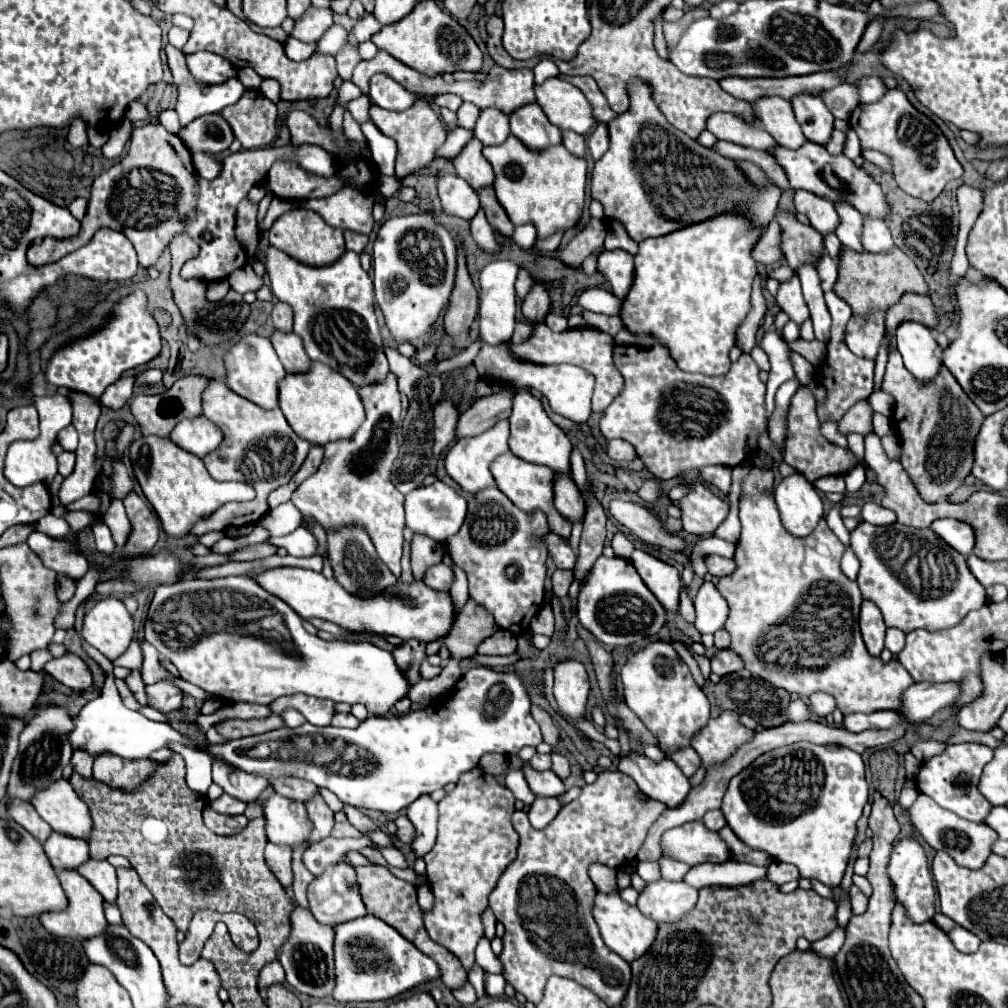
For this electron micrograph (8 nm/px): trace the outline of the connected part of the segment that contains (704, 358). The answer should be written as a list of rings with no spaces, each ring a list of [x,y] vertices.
[[[726,213],[664,237],[644,239],[634,255],[634,283],[620,311],[620,319],[636,337],[636,345],[646,349],[652,349],[654,343],[664,345],[682,371],[726,375],[730,369],[728,351],[736,345],[736,329],[750,311],[750,291],[756,277],[756,263],[750,253],[762,231],[766,229],[754,229],[744,215]]]

